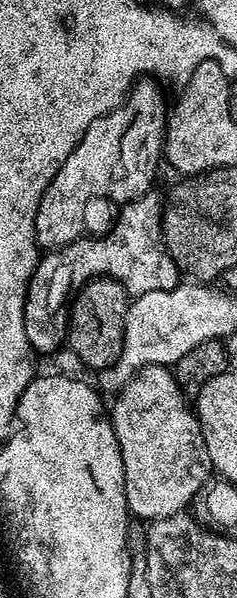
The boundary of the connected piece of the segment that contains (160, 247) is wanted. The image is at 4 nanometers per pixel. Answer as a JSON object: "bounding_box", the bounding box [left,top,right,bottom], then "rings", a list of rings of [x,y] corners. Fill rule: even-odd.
{"bounding_box":[24,193,182,355],"rings":[[[156,193],[143,195],[140,199],[123,204],[119,211],[120,216],[105,239],[81,237],[75,243],[51,252],[37,263],[28,282],[24,306],[26,341],[33,352],[41,351],[48,355],[60,346],[65,346],[70,296],[77,285],[89,279],[116,279],[125,291],[136,295],[180,286],[182,272],[164,248],[164,234],[160,231],[160,220],[164,217],[161,196],[156,196]]]}

